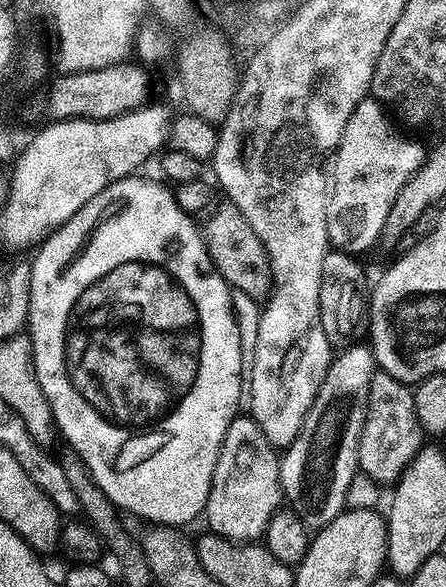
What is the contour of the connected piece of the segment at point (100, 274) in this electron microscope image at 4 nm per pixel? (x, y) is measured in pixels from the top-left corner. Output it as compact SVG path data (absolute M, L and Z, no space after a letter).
M132 175L122 177L119 181L114 181L111 185L107 185L97 195L93 195L93 199L89 199L89 203L85 203L85 207L81 207L81 211L77 211L70 219L67 220L54 233L47 236L47 240L38 246L37 252L34 254L35 261L30 262L31 266L31 290L29 291L29 336L31 338L31 346L33 347L33 361L35 362L35 374L41 383L41 391L45 391L45 395L51 404L51 410L55 416L55 424L58 432L67 440L66 444L70 448L75 449L77 455L84 460L91 472L93 480L96 481L101 491L105 493L115 505L117 510L124 514L132 513L135 517L144 517L147 523L151 525L173 525L176 527L187 527L187 524L194 519L195 516L202 514L207 507L209 499L209 487L213 479L213 471L217 467L217 455L221 451L221 443L227 434L229 423L240 412L239 404L241 404L241 367L243 360L241 359L241 335L237 331L237 319L235 312L231 306L231 290L232 286L228 285L225 278L215 270L215 265L211 262L211 257L207 253L207 242L204 234L195 226L196 218L190 213L186 213L178 205L176 194L162 180L154 181L151 177L139 177L143 175Z

